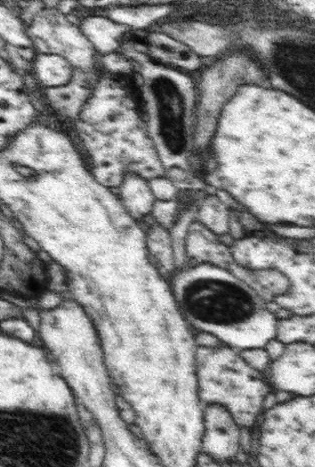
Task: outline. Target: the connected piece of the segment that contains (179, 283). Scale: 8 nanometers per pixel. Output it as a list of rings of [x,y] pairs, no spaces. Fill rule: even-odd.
[[[199,263],[195,266],[185,266],[185,269],[176,269],[169,281],[180,312],[194,330],[214,334],[219,340],[223,340],[225,345],[237,350],[265,349],[265,345],[276,338],[278,319],[265,307],[265,299],[253,287],[233,276],[231,271],[211,263]]]

